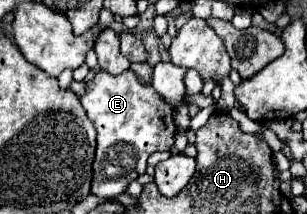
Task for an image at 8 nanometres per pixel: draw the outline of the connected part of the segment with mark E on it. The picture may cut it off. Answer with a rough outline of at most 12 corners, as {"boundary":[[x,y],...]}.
{"boundary":[[131,70],[81,96],[91,194],[115,198],[173,146],[173,108]]}

